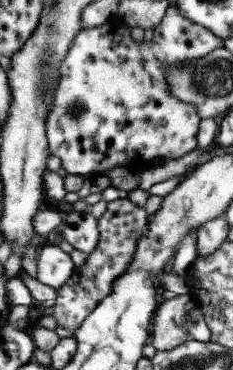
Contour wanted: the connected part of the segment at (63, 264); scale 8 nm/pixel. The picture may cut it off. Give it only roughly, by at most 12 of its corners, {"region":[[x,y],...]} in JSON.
{"region":[[54,244],[37,253],[37,279],[56,291],[77,272]]}

